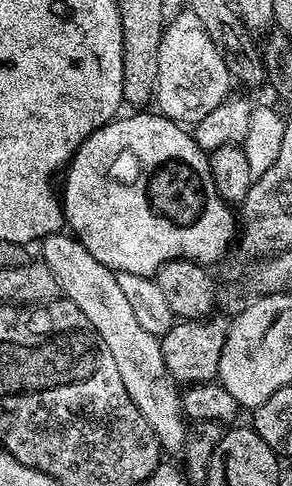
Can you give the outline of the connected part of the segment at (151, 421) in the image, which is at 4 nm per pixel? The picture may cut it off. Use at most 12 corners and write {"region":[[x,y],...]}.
{"region":[[77,237],[42,238],[61,296],[116,359],[163,450],[188,421],[161,340],[140,327],[118,274]]}

